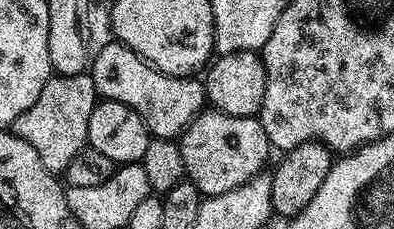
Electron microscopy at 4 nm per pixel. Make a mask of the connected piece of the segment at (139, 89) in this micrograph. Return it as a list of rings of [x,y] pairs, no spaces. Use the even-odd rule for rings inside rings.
[[[122,42],[111,43],[94,53],[89,74],[95,83],[96,93],[102,99],[129,106],[129,110],[143,119],[148,133],[160,140],[175,140],[182,136],[191,121],[205,108],[205,84],[202,79],[195,76],[166,76]]]

